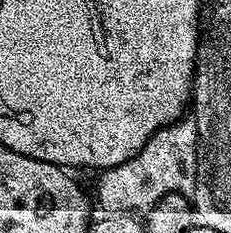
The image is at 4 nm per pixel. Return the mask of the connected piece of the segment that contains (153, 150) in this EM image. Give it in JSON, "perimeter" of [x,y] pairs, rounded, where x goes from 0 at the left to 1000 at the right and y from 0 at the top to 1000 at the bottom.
{"perimeter":[[[805,494],[753,524],[745,536],[719,536],[571,682],[519,700],[481,725],[437,730],[424,760],[424,863],[446,880],[463,918],[541,914],[558,923],[628,918],[710,837],[732,828],[835,833],[840,790],[857,764],[857,567],[835,498]]]}

